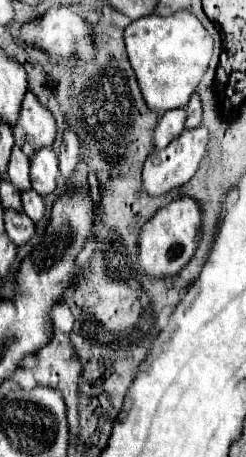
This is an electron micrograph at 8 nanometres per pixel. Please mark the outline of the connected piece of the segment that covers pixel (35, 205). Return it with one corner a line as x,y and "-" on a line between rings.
34,190
22,192
22,208
34,222
40,222
40,218
44,216
44,200

